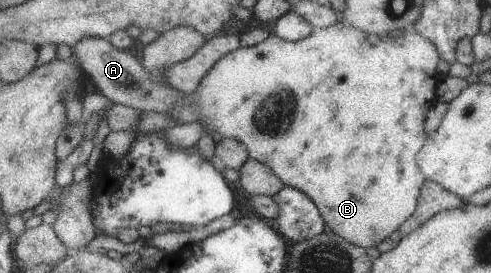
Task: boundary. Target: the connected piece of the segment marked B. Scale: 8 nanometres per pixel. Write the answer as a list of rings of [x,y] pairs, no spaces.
[[[342,20],[326,28],[317,28],[312,36],[307,39],[292,42],[283,39],[279,34],[273,33],[269,39],[259,45],[241,47],[227,54],[205,77],[202,86],[194,94],[181,91],[168,92],[167,110],[172,109],[172,104],[181,102],[188,95],[194,95],[202,102],[200,116],[202,121],[214,131],[218,137],[235,138],[247,144],[251,158],[258,159],[270,165],[277,175],[281,176],[288,186],[308,193],[319,204],[330,229],[351,243],[369,249],[378,247],[400,230],[405,223],[416,214],[420,206],[420,199],[428,176],[422,170],[421,153],[427,145],[427,115],[438,102],[437,85],[442,74],[439,72],[440,48],[437,44],[423,35],[417,28],[405,32],[402,36],[388,37],[387,35],[372,34],[355,27],[350,21]]]

